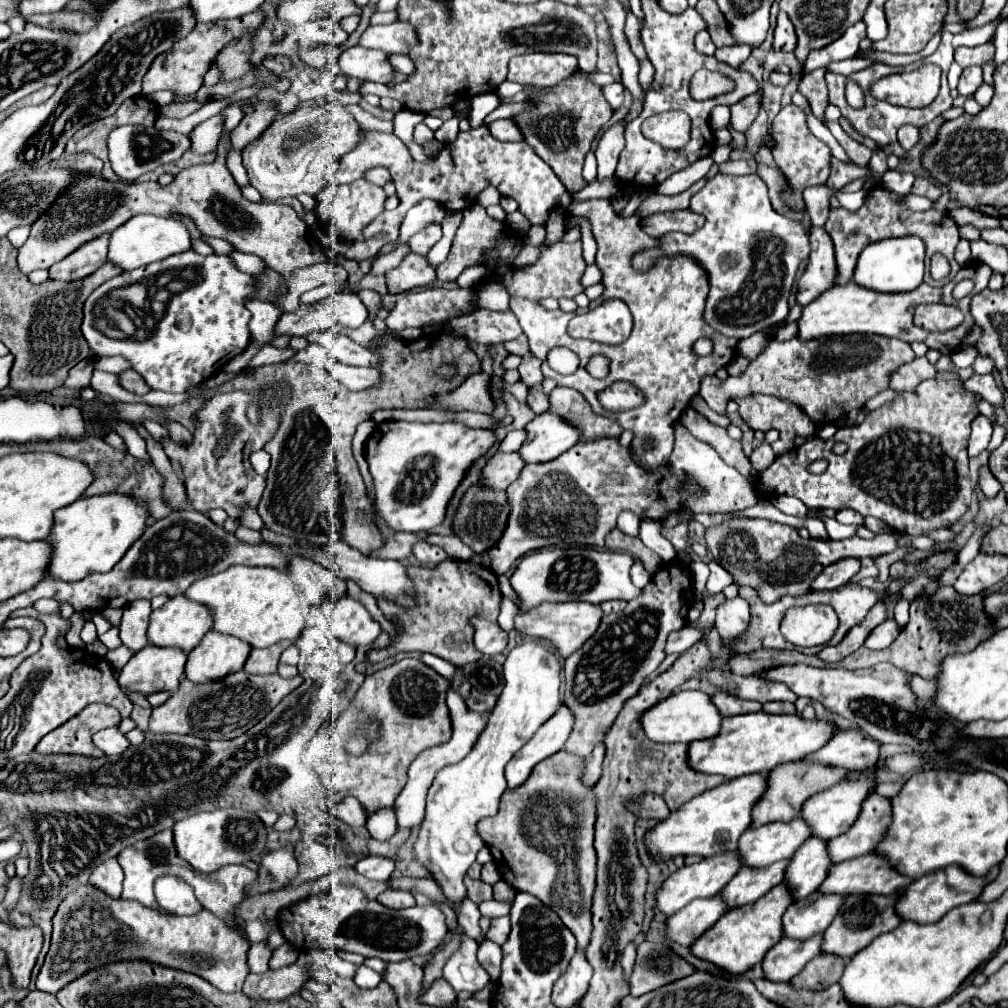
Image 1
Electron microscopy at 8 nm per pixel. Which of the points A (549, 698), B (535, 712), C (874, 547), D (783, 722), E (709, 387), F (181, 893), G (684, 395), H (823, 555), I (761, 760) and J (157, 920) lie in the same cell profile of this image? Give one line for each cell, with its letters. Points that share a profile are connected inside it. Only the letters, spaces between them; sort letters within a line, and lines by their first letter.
A B
C H
D I
E
F
G
J

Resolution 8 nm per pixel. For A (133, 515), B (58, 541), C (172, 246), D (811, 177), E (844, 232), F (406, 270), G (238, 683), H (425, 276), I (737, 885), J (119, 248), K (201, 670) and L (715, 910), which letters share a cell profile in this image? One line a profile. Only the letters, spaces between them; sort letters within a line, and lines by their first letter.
A B
C J
D
E
F H
G
I
K
L

